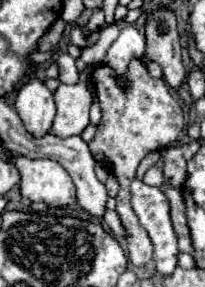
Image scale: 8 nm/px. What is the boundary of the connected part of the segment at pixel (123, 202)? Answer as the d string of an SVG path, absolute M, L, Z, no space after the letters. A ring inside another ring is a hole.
M133 59L130 62L128 82L130 82L130 86L128 86L128 90L124 90L122 86L116 86L116 82L112 78L112 70L108 66L98 66L94 70L94 86L96 86L98 98L100 98L102 122L96 130L94 140L90 142L90 150L92 150L92 154L100 152L108 158L112 172L116 174L116 178L120 182L120 192L116 196L116 202L118 202L116 212L128 232L128 240L126 240L128 242L128 256L134 266L144 266L152 260L154 250L152 250L152 242L148 238L148 232L140 226L136 212L132 210L130 182L136 178L138 164L142 162L142 158L148 152L170 146L180 136L180 132L184 128L184 116L182 116L178 102L170 96L168 84L164 80L154 80L148 74L146 64L142 60Z

